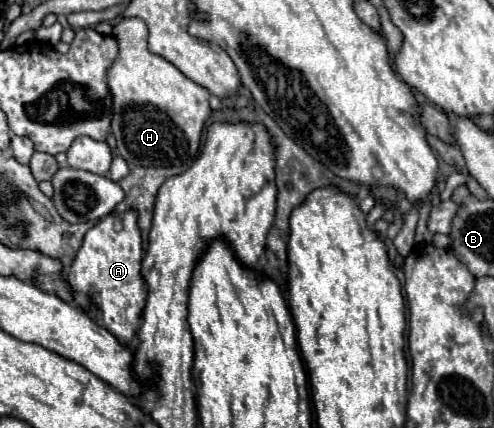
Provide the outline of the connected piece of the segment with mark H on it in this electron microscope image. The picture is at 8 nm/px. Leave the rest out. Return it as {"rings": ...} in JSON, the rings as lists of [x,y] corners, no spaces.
{"rings":[[[118,19],[112,37],[118,43],[118,57],[108,67],[108,89],[112,95],[112,133],[116,137],[116,151],[118,155],[130,165],[144,165],[144,167],[168,167],[168,165],[184,165],[196,159],[200,147],[200,135],[204,121],[210,115],[208,105],[208,89],[196,85],[194,81],[186,79],[170,61],[158,57],[148,51],[148,27],[142,19]]]}

